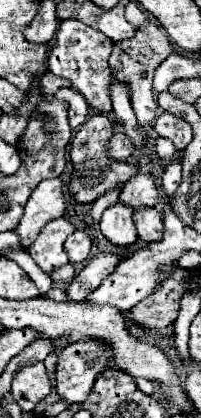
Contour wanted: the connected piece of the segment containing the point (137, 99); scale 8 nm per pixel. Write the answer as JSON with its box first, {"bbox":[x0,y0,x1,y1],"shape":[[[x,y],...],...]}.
{"bbox":[110,22,174,126],"shape":[[[152,22],[142,24],[136,30],[134,38],[120,40],[120,42],[114,44],[114,50],[110,54],[110,66],[112,66],[116,78],[130,84],[132,108],[134,108],[134,114],[136,114],[140,126],[146,126],[148,122],[152,122],[158,116],[158,104],[156,104],[156,96],[154,96],[154,90],[152,90],[152,76],[154,76],[156,66],[162,60],[166,60],[172,52],[174,52],[174,46],[168,38],[166,30],[158,24],[152,24]]]}

